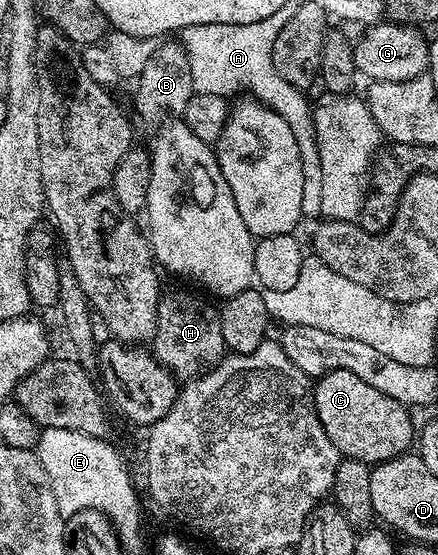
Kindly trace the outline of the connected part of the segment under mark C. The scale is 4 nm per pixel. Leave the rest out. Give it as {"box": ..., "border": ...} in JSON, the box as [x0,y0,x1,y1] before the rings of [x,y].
{"box":[313,369,417,465],"border":[[[349,369],[330,371],[314,380],[313,406],[340,456],[368,465],[404,454],[417,435],[417,427],[411,424],[412,412],[404,404],[381,393],[381,389],[373,389],[373,385],[349,373]]]}

